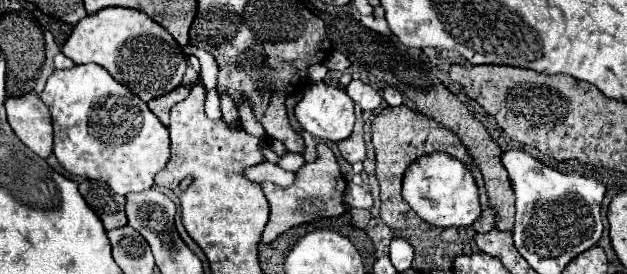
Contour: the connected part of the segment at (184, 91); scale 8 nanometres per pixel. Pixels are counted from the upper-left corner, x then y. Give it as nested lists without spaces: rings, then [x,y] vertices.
[[[178,86],[174,92],[170,92],[170,94],[166,94],[166,96],[160,96],[158,100],[148,102],[148,108],[150,108],[150,110],[152,110],[152,112],[166,124],[170,108],[172,108],[176,102],[180,102],[182,98],[186,98],[186,96],[188,96],[188,88]]]

